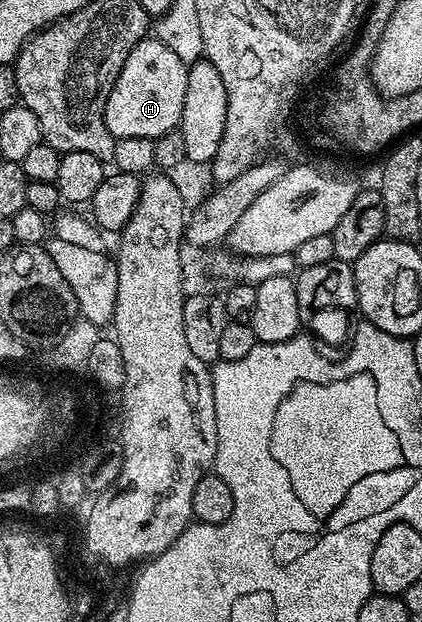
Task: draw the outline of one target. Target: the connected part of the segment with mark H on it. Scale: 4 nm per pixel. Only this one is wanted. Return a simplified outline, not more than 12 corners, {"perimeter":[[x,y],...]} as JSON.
{"perimeter":[[156,37],[128,53],[104,121],[115,139],[177,128],[188,65]]}

